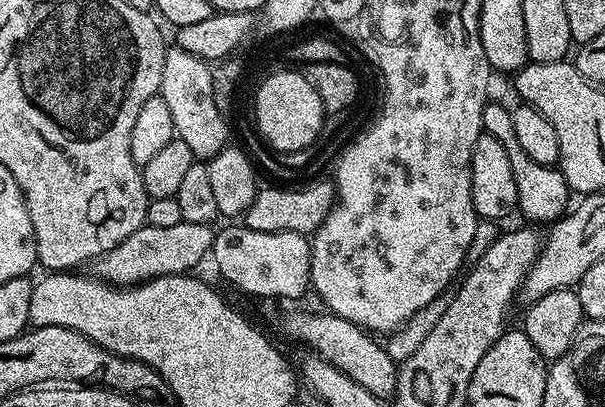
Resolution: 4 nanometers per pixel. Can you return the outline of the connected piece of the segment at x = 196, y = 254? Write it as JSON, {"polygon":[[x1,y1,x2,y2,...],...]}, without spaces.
{"polygon":[[180,223,164,229,155,229,148,225,139,228,127,241,119,241,115,249,108,255,96,260,96,274,100,278,119,287,132,287,138,283,146,283,148,279,164,275,184,275,192,272,213,250,214,228,210,224,195,225]]}

